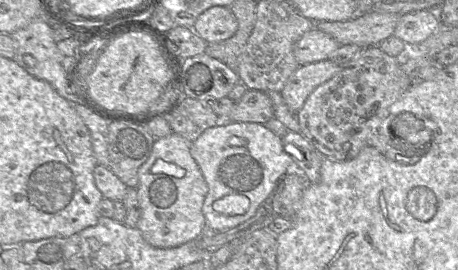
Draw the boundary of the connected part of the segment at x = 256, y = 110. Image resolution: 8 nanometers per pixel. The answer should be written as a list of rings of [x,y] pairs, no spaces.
[[[247,89],[244,95],[234,101],[229,120],[264,124],[274,118],[272,102],[267,93]]]

